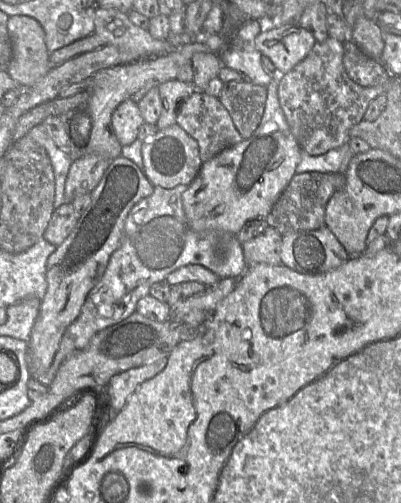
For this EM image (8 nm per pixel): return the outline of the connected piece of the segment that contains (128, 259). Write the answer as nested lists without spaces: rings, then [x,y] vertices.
[[[178,185],[172,189],[156,186],[150,196],[132,207],[125,221],[121,245],[111,254],[102,277],[89,291],[79,316],[66,329],[66,333],[74,339],[76,350],[85,348],[100,330],[129,317],[136,310],[137,302],[150,293],[151,285],[166,280],[170,273],[180,267],[202,265],[220,279],[239,279],[243,275],[246,261],[242,244],[236,235],[220,231],[195,232],[189,227],[182,204],[182,194],[187,188],[187,185]]]

